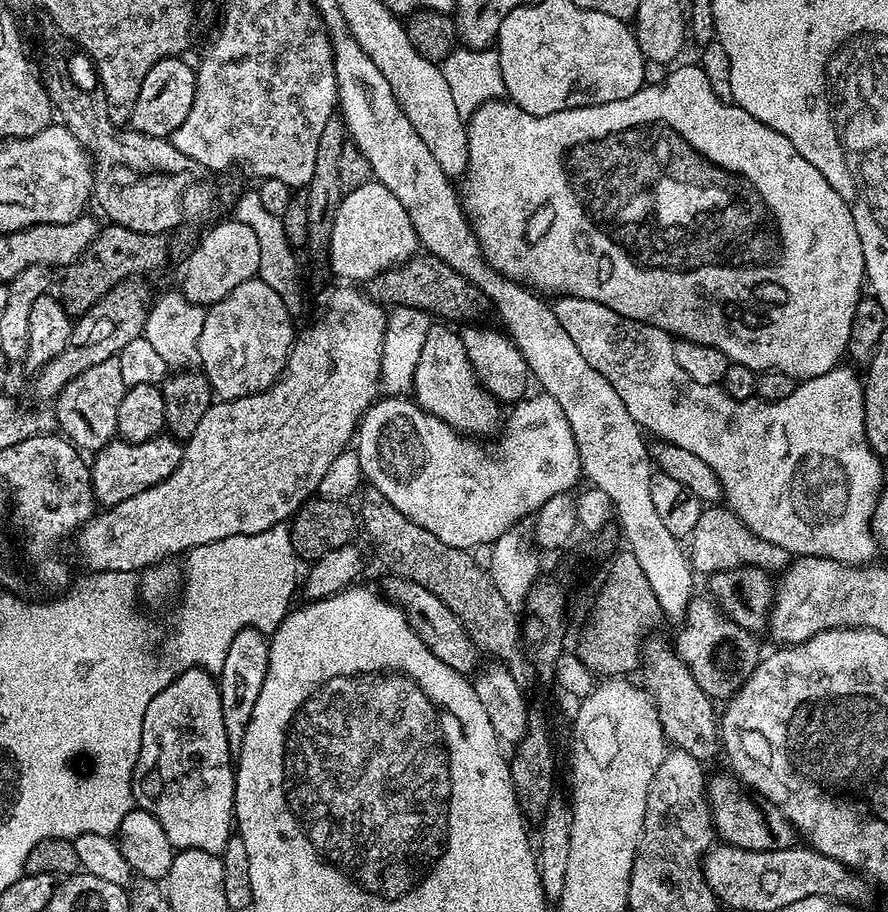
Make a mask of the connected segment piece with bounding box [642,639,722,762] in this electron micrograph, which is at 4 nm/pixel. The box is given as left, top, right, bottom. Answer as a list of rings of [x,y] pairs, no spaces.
[[[649,639],[642,649],[642,673],[644,672],[643,687],[651,696],[654,706],[658,710],[658,718],[662,722],[662,730],[664,731],[664,739],[669,745],[677,746],[686,750],[694,758],[698,758],[702,762],[708,762],[715,752],[721,751],[720,730],[718,725],[718,712],[714,707],[714,701],[698,686],[698,682],[694,682],[694,674],[688,669],[684,659],[678,655],[675,647],[671,643],[668,644],[664,640]]]

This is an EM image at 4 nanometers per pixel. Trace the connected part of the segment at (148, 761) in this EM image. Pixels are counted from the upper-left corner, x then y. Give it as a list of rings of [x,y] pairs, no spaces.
[[[191,668],[177,676],[165,686],[146,706],[146,718],[142,718],[142,746],[136,759],[136,768],[132,772],[132,799],[135,807],[146,810],[158,818],[162,830],[166,830],[166,838],[170,838],[173,849],[202,850],[215,854],[223,853],[226,842],[234,835],[234,801],[236,799],[236,774],[234,771],[234,756],[226,740],[226,729],[222,720],[222,702],[219,700],[217,677],[202,668]]]

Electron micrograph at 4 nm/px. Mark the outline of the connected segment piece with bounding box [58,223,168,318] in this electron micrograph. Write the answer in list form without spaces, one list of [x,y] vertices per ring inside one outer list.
[[[109,223],[106,227],[108,228],[101,227],[97,231],[96,237],[90,242],[90,246],[86,246],[84,253],[73,264],[63,269],[64,281],[60,284],[58,296],[63,303],[64,309],[73,318],[83,316],[86,310],[90,310],[90,306],[97,304],[111,288],[118,286],[121,281],[139,277],[141,275],[139,272],[156,272],[168,260],[167,239],[163,235],[138,233],[137,230],[130,230],[126,226],[114,223]]]

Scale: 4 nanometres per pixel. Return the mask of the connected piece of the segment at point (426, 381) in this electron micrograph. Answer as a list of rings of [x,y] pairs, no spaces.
[[[433,326],[426,334],[426,346],[422,346],[422,358],[414,370],[414,382],[411,395],[417,404],[431,416],[437,416],[442,422],[446,422],[457,432],[469,438],[484,438],[480,436],[495,437],[502,428],[502,405],[495,400],[489,392],[480,385],[480,377],[472,369],[472,364],[466,354],[466,346],[462,346],[462,338],[457,329],[452,326]]]

